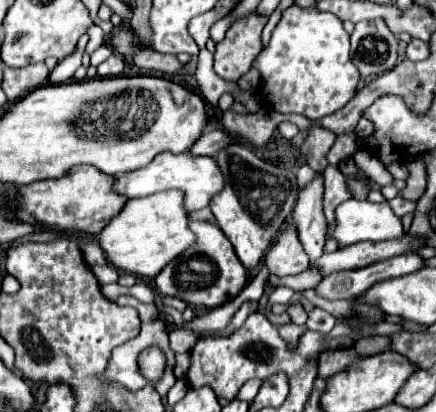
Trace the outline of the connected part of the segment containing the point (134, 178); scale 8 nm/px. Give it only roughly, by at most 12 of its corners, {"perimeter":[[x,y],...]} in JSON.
{"perimeter":[[164,151],[148,167],[116,177],[132,199],[184,193],[188,211],[208,207],[224,177],[212,157]]}

